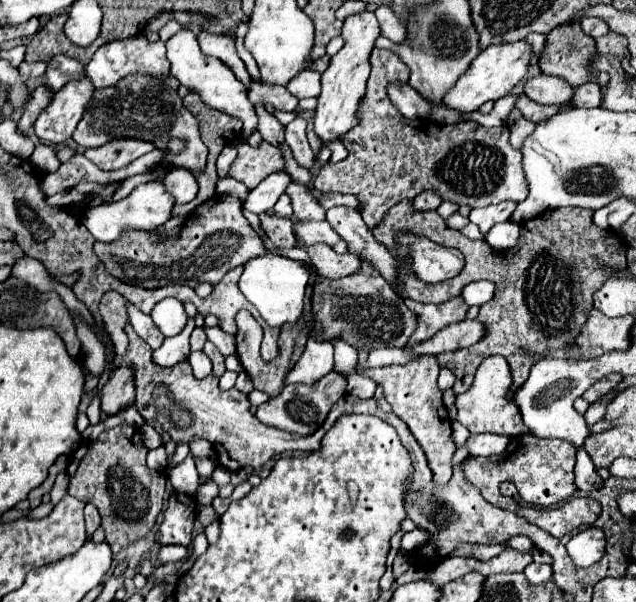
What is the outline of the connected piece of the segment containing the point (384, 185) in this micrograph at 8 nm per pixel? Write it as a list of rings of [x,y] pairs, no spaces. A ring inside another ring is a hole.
[[[372,49],[370,65],[372,65],[372,73],[368,79],[366,97],[362,99],[362,121],[358,121],[358,127],[354,127],[354,131],[348,131],[342,137],[342,143],[348,149],[348,159],[342,163],[326,165],[314,181],[314,189],[352,193],[358,199],[362,199],[366,207],[360,213],[370,229],[374,229],[384,219],[390,207],[394,207],[404,199],[414,199],[418,193],[426,189],[438,191],[446,201],[468,205],[468,207],[488,207],[492,203],[502,203],[502,201],[520,203],[526,199],[528,191],[526,191],[526,179],[522,175],[520,151],[510,145],[508,141],[510,131],[506,125],[492,127],[492,129],[486,129],[482,125],[472,125],[462,129],[460,125],[442,125],[428,117],[406,119],[398,115],[398,111],[394,111],[386,95],[386,87],[390,83],[408,83],[406,65],[390,49]]]

